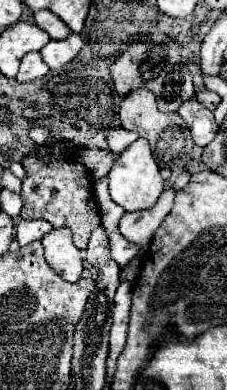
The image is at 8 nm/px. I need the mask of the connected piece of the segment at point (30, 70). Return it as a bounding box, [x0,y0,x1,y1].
[16,52,48,82]

